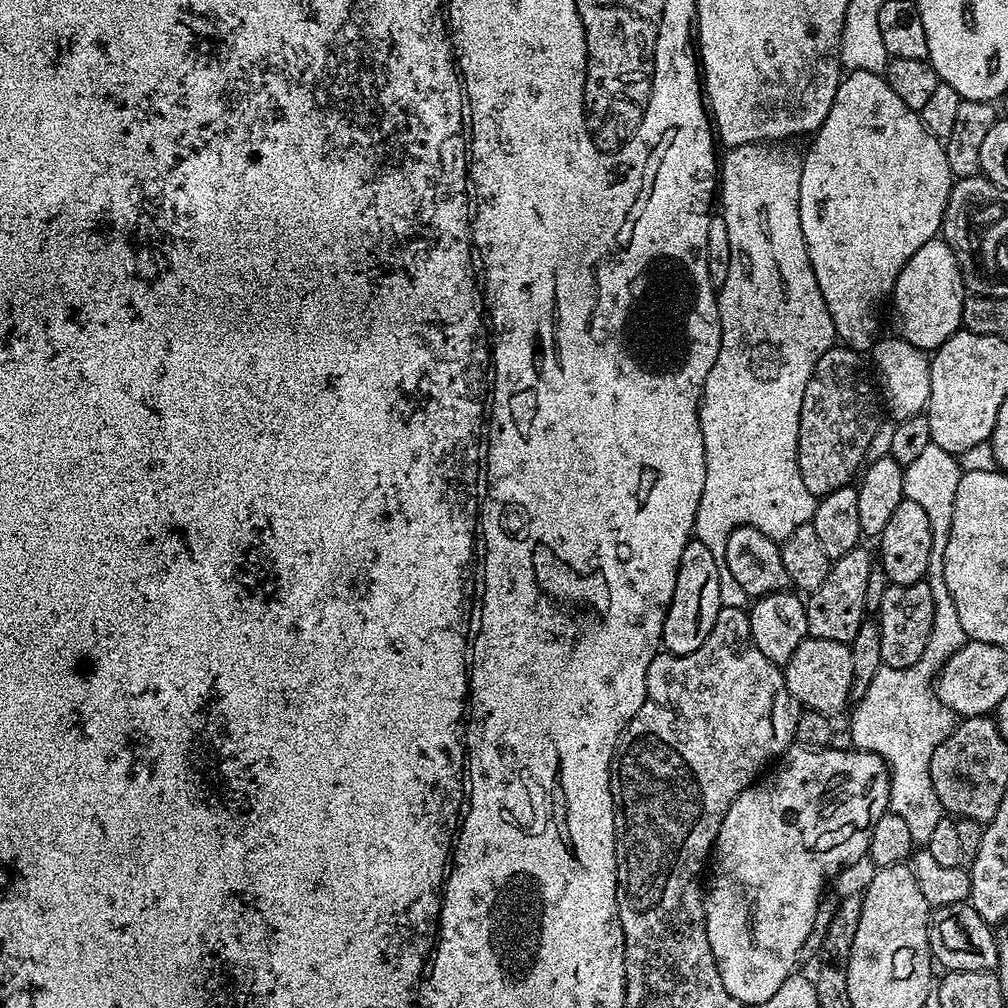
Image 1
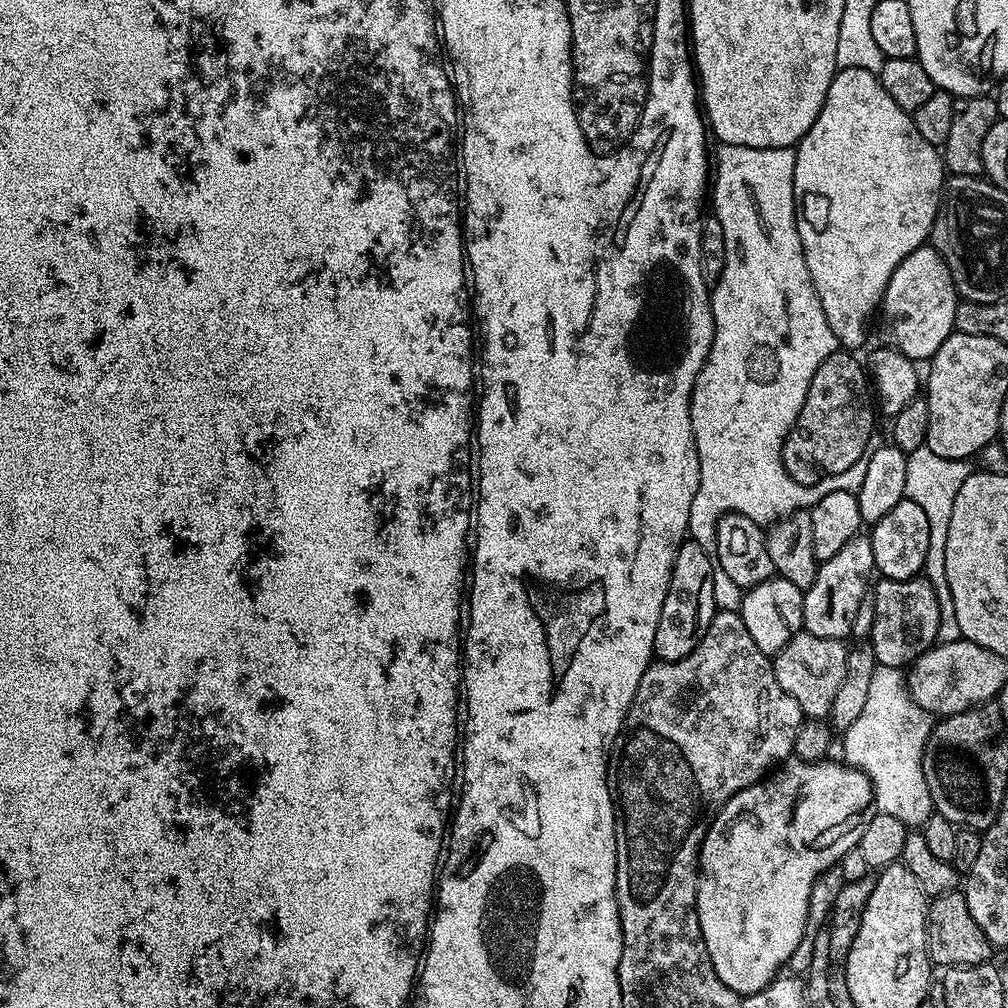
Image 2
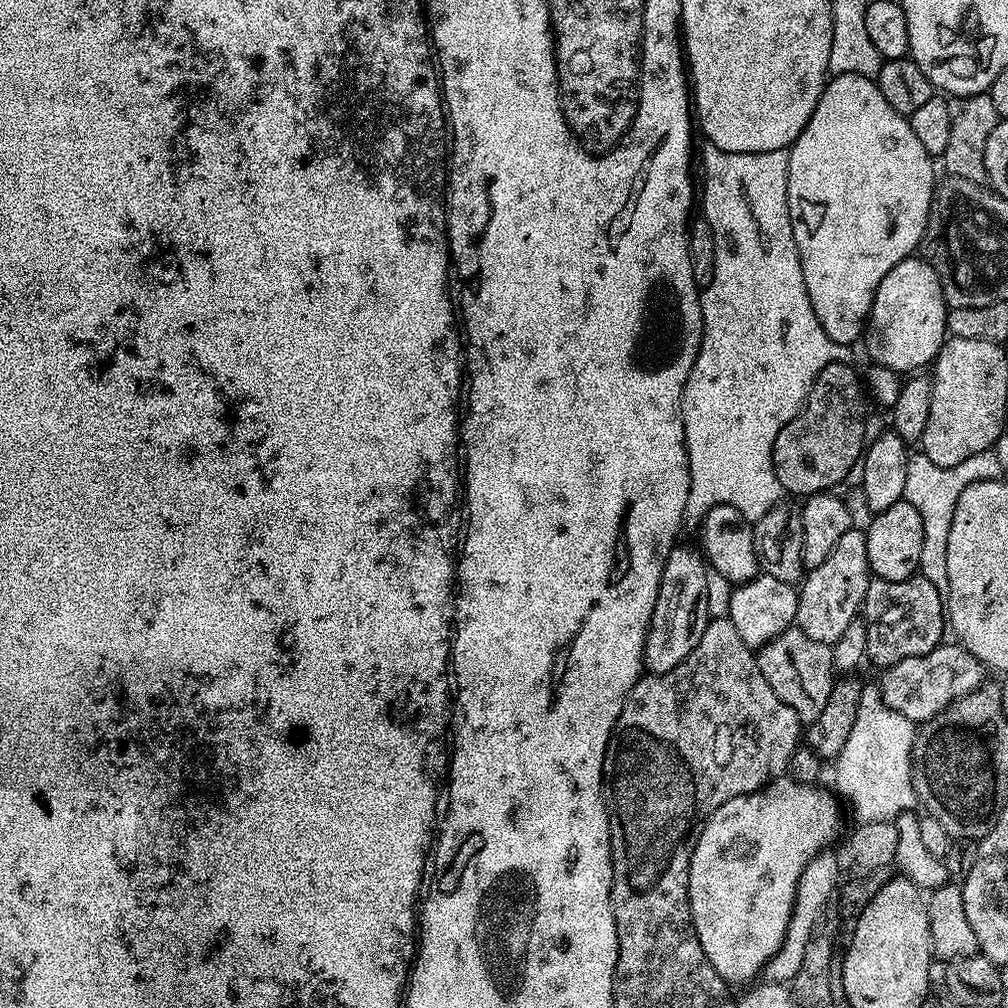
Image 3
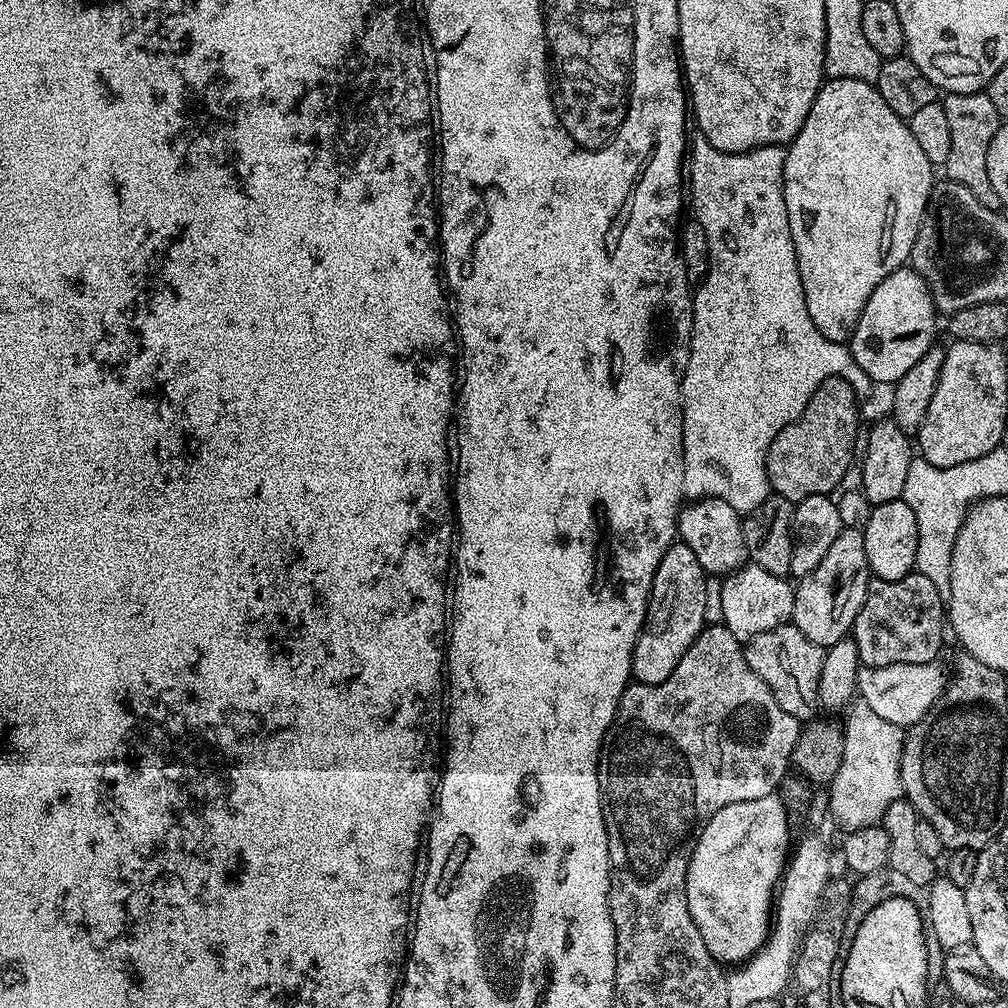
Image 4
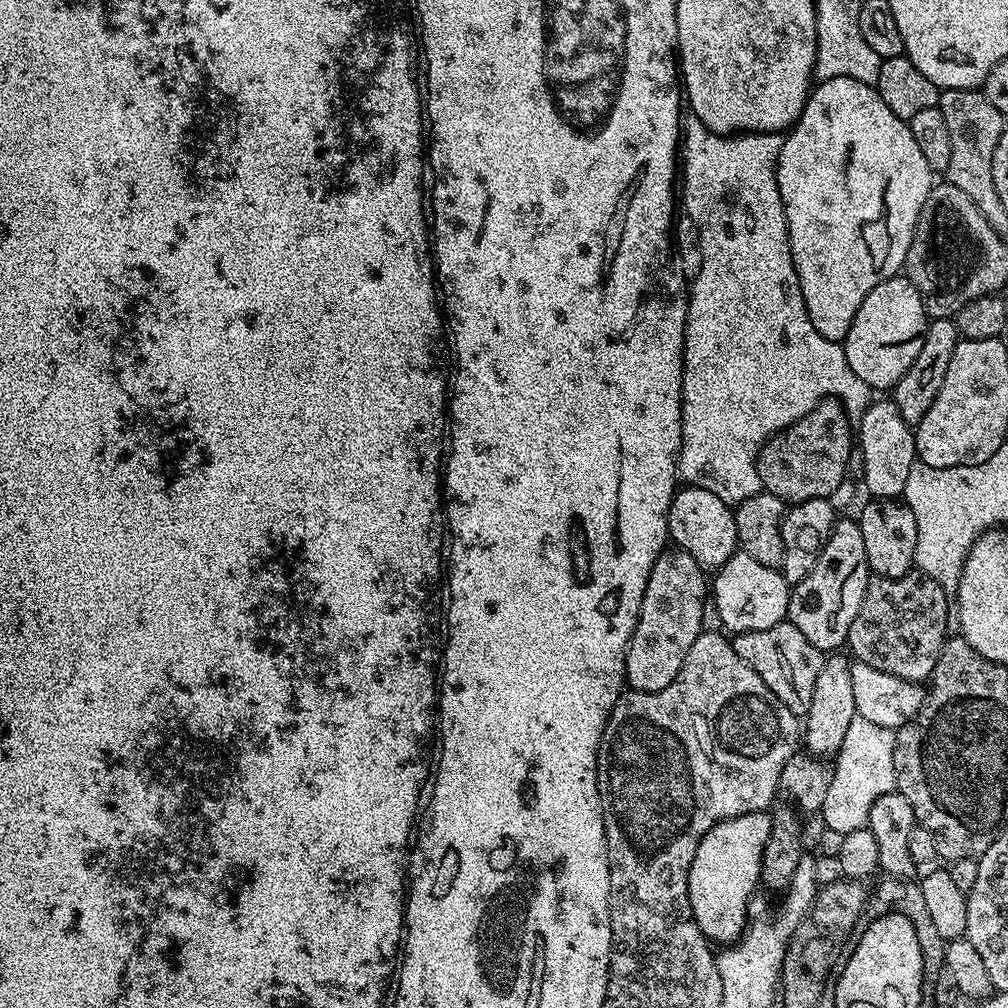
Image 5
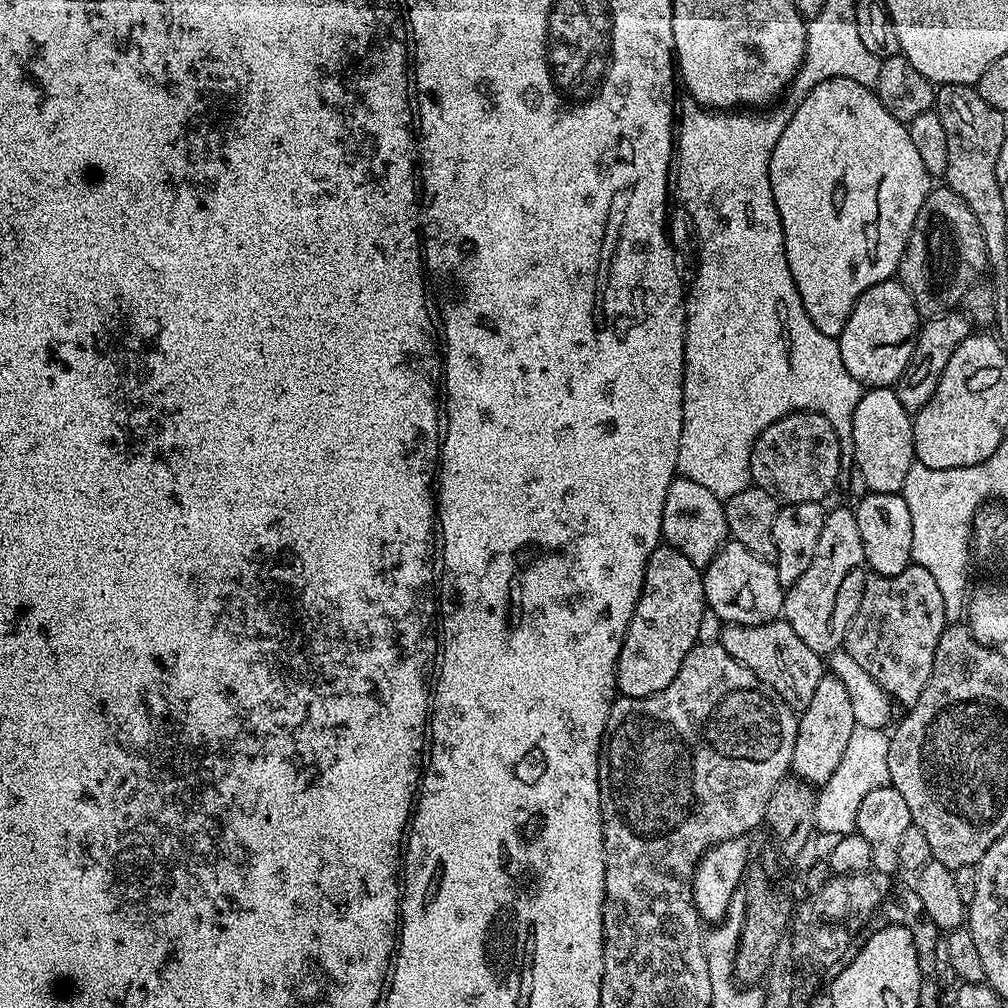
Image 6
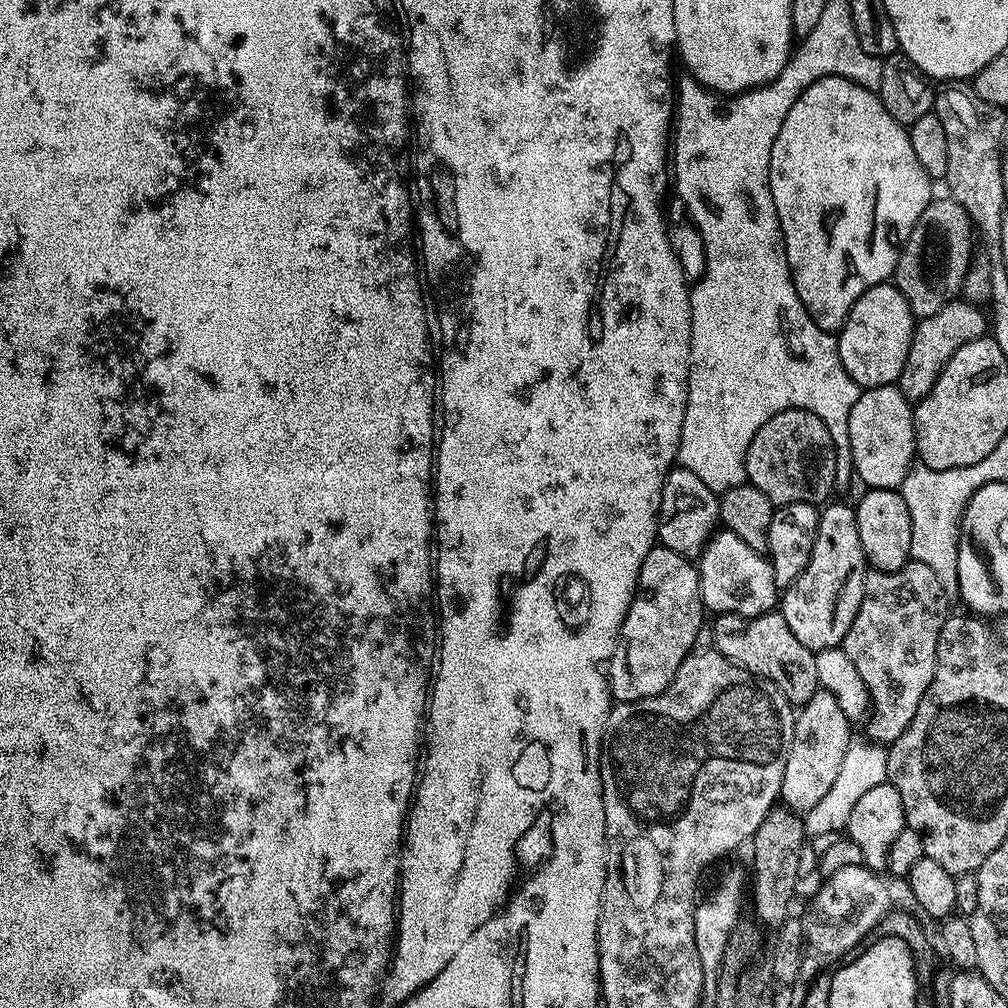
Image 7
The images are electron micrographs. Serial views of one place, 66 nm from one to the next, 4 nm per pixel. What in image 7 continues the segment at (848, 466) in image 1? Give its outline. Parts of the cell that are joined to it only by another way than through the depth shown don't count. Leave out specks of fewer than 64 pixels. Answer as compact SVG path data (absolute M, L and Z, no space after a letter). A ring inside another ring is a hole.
M787 408L774 414L774 418L754 434L754 442L750 442L746 450L746 474L747 483L762 490L773 505L827 501L832 483L838 480L838 465L836 447L826 422L818 418L818 414L801 408Z

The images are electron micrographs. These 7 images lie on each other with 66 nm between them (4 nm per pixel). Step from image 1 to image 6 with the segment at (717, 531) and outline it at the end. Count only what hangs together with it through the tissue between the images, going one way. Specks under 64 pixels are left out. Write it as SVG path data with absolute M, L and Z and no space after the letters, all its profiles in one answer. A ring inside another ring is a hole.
M691 98L685 99L685 101L685 104L682 105L683 103L681 103L678 108L678 131L674 136L674 192L675 195L676 192L680 195L679 203L686 209L692 219L694 240L695 243L700 243L700 265L697 266L696 277L693 278L692 284L690 280L690 287L686 292L686 315L684 318L684 409L682 410L682 438L678 446L678 462L676 463L676 467L680 476L690 478L690 482L698 482L698 486L706 486L706 490L710 490L710 494L727 498L749 487L748 455L752 452L754 442L758 438L758 434L762 434L762 430L766 430L766 426L778 422L783 416L789 416L792 412L817 412L825 416L826 419L832 423L834 430L838 434L838 438L842 442L851 441L852 419L854 418L854 410L858 410L858 402L862 395L862 385L853 378L850 374L850 370L846 370L846 362L842 362L842 350L840 349L839 339L835 336L822 334L822 330L818 330L818 326L814 326L814 322L810 322L810 318L802 306L802 298L794 286L794 278L790 274L790 266L786 262L786 246L784 245L784 235L782 234L782 222L778 214L778 206L774 206L774 194L770 190L770 170L768 169L768 163L770 162L770 154L774 154L774 146L778 142L782 130L786 130L786 122L790 122L793 105L789 103L782 105L781 108L773 107L771 110L768 110L773 110L773 112L768 112L765 116L755 116L757 113L752 110L713 110L703 104L696 103L696 101Z

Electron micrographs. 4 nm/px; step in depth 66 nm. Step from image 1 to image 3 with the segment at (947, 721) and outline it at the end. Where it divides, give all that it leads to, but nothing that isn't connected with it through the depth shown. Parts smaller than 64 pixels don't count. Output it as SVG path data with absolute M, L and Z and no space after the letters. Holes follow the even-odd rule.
M989 450L982 454L974 454L974 458L966 458L966 462L958 462L958 466L934 466L930 458L923 454L912 454L906 466L906 490L904 499L918 510L922 517L922 558L918 569L919 575L934 582L934 590L947 597L946 582L946 542L950 542L950 522L954 522L954 510L958 506L958 498L966 486L979 480L1001 479L1002 469L995 451ZM865 687L850 738L846 738L846 746L842 746L834 761L835 791L848 799L857 825L895 821L897 816L917 807L916 791L912 785L912 743L916 741L917 731L913 720L884 704L879 687Z

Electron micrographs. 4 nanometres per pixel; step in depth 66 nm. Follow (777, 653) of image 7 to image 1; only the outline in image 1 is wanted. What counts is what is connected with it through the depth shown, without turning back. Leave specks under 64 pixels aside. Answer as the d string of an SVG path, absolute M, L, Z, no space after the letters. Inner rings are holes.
M805 638L798 650L794 650L787 664L783 665L782 671L786 686L797 705L827 714L834 714L842 711L844 707L849 707L854 665L850 662L848 645Z

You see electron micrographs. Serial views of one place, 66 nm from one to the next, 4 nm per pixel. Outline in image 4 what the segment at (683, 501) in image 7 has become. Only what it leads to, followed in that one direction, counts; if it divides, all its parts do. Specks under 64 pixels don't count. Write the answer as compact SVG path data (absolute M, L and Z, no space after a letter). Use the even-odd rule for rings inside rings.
M704 498L685 503L680 509L678 536L683 544L694 550L694 558L698 558L698 566L706 574L723 578L744 567L748 560L748 551L744 541L744 526L741 513L730 506L730 502L722 502L718 498Z

